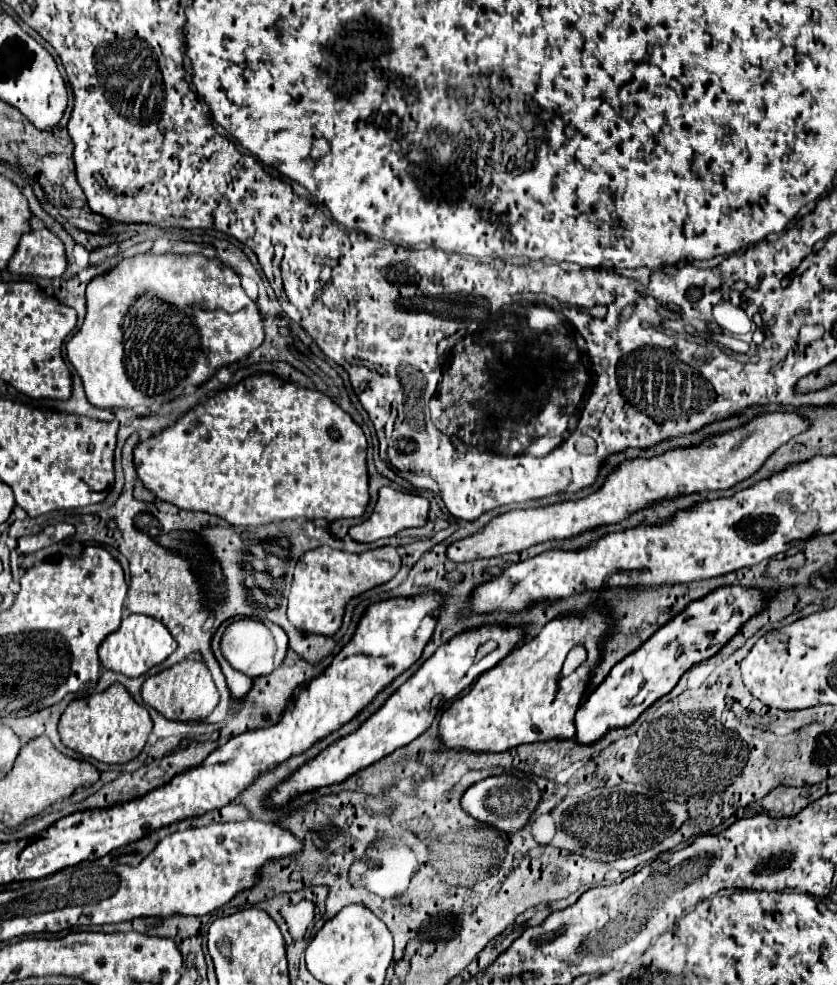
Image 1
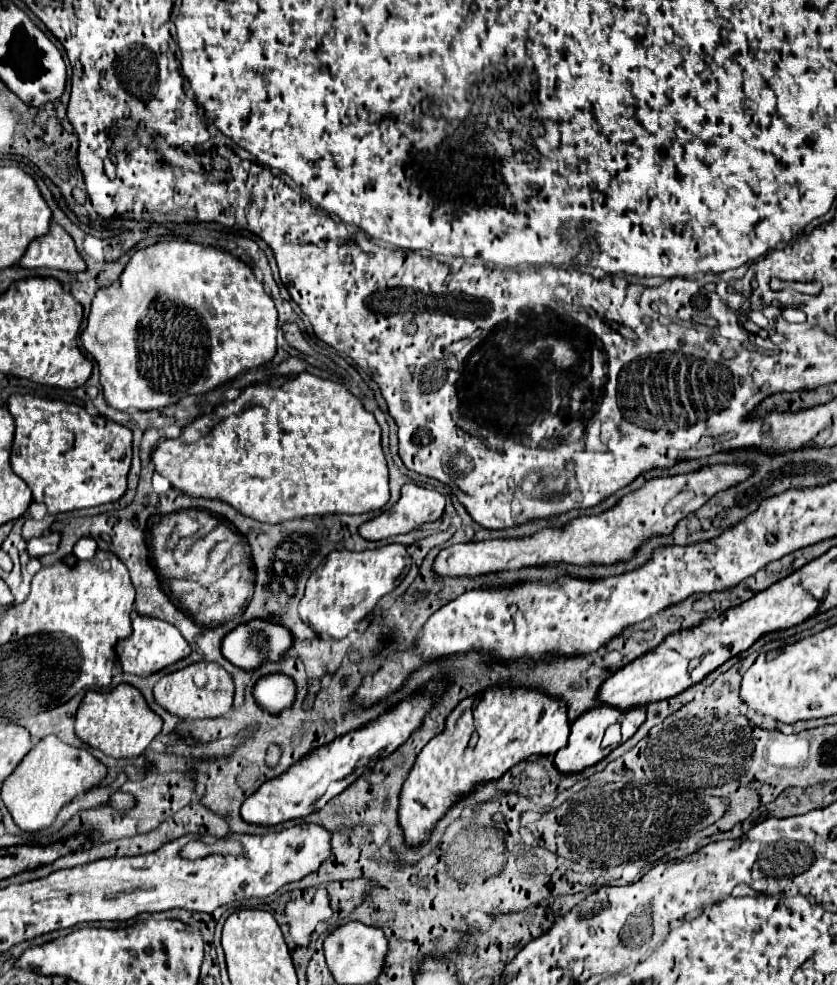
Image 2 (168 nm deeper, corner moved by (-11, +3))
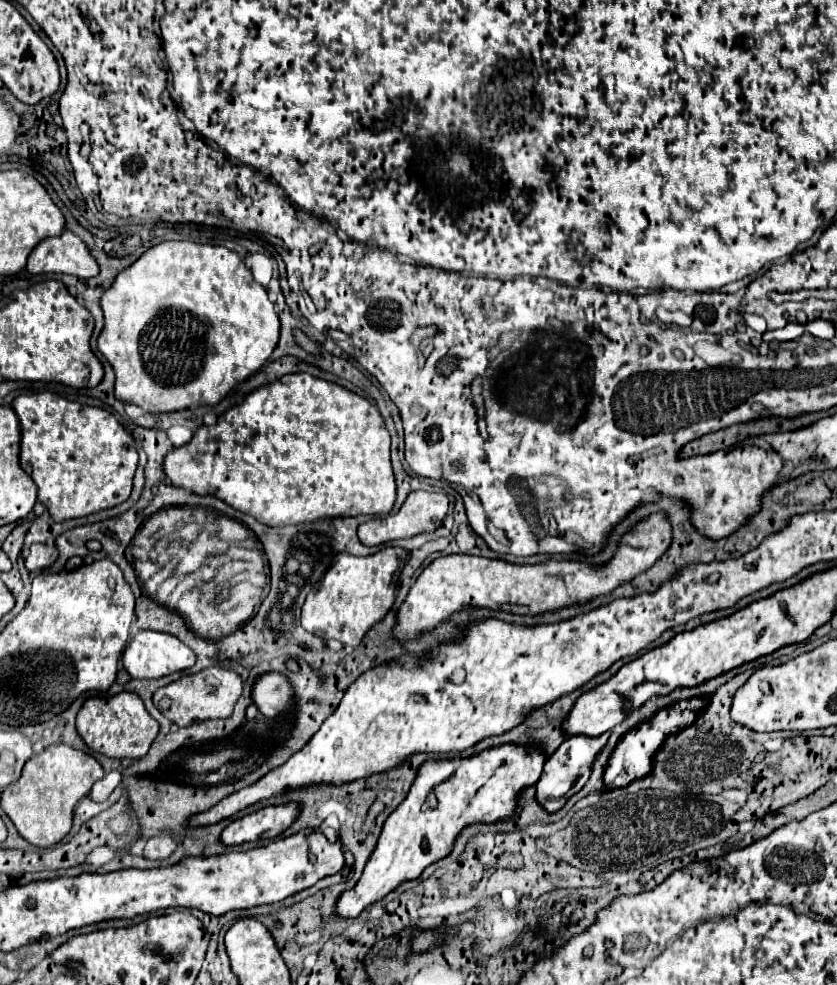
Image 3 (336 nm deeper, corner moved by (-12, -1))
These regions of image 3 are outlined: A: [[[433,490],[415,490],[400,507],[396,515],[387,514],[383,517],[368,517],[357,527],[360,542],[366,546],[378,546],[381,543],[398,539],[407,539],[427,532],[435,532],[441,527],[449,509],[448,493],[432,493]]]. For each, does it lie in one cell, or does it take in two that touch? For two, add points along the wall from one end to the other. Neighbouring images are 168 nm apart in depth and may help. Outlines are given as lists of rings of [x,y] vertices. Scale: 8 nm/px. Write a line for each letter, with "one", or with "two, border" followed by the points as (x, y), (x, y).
A: one

